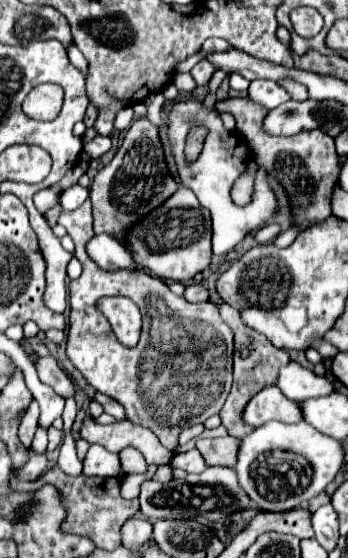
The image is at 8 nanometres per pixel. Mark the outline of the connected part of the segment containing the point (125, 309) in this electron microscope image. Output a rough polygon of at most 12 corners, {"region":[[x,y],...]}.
{"region":[[109,296],[97,308],[115,336],[135,348],[141,334],[141,312],[125,296]]}

